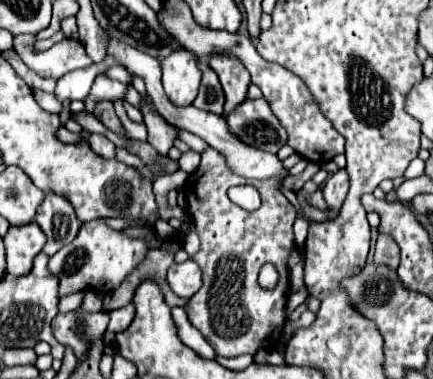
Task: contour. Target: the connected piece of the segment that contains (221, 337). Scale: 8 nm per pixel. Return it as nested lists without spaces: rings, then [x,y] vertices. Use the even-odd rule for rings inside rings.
[[[205,151],[201,155],[201,163],[195,173],[189,177],[189,185],[185,185],[185,201],[187,201],[187,215],[191,223],[197,229],[197,235],[201,239],[201,249],[193,257],[193,261],[201,267],[203,271],[203,287],[187,301],[185,311],[193,327],[197,327],[207,343],[215,349],[217,355],[223,357],[237,357],[243,353],[255,355],[259,347],[271,349],[279,343],[281,331],[277,327],[283,327],[285,317],[283,309],[287,303],[287,293],[289,293],[289,265],[287,259],[291,251],[295,249],[295,237],[293,237],[293,221],[297,217],[293,205],[275,189],[277,179],[267,179],[267,181],[247,181],[245,177],[235,175],[227,163],[225,157],[217,151]],[[251,183],[259,193],[261,193],[261,207],[257,211],[245,211],[237,207],[235,203],[229,201],[227,189],[233,185],[247,185]],[[273,263],[279,269],[279,283],[275,289],[261,289],[257,283],[257,275],[261,265]]]

